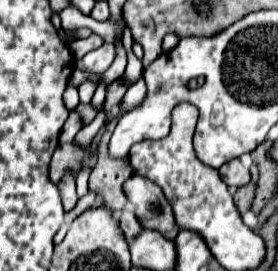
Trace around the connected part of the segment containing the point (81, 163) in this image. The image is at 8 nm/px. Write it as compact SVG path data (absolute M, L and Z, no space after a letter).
M76 141L58 145L50 163L52 183L58 185L66 173L72 173L76 177L82 169L92 169L96 165L96 155L96 151L92 153L92 145L80 147L76 145Z

